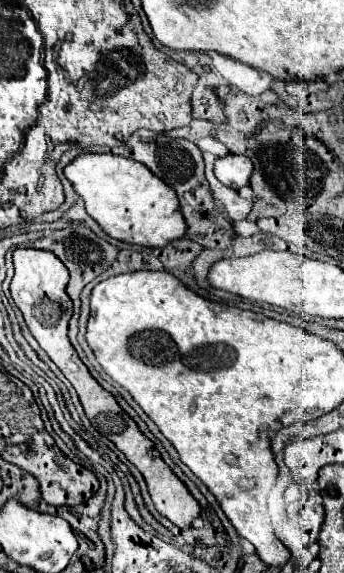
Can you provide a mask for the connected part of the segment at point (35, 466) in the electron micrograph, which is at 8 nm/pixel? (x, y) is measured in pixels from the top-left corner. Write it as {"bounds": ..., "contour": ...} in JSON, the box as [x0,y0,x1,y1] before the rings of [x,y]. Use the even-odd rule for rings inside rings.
{"bounds":[25,430,99,506],"contour":[[[27,430],[27,434],[31,434],[35,440],[35,456],[25,460],[25,468],[27,468],[27,472],[31,472],[39,480],[41,496],[47,504],[51,504],[51,506],[75,506],[79,502],[85,502],[87,498],[91,498],[99,490],[97,476],[91,470],[83,468],[81,464],[65,458],[65,454],[57,448],[55,440],[47,432],[37,434],[35,430]]]}

